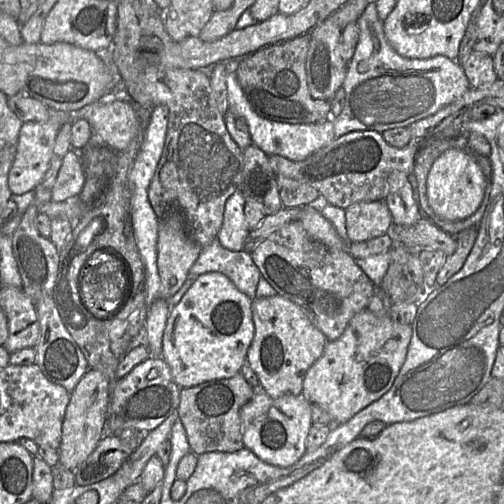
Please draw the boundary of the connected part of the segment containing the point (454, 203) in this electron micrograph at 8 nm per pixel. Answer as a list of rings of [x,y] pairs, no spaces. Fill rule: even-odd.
[[[448,149],[433,163],[427,177],[428,202],[437,216],[449,221],[463,220],[476,212],[486,191],[486,178],[479,165],[464,151]]]

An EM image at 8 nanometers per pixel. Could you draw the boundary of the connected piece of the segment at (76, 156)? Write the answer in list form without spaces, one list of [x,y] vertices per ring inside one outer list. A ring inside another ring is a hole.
[[[70,150],[62,160],[52,188],[51,200],[60,202],[79,195],[85,184],[85,172],[79,151]]]

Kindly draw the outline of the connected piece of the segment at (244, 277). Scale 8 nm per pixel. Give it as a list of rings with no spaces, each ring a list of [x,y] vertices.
[[[218,238],[201,249],[189,272],[190,275],[223,273],[251,300],[256,298],[256,288],[261,276],[250,253],[228,250],[220,244]]]

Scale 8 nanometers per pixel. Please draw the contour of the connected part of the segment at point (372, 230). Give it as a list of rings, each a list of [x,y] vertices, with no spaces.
[[[384,200],[361,201],[345,209],[346,230],[350,242],[360,242],[386,234],[392,221]]]

